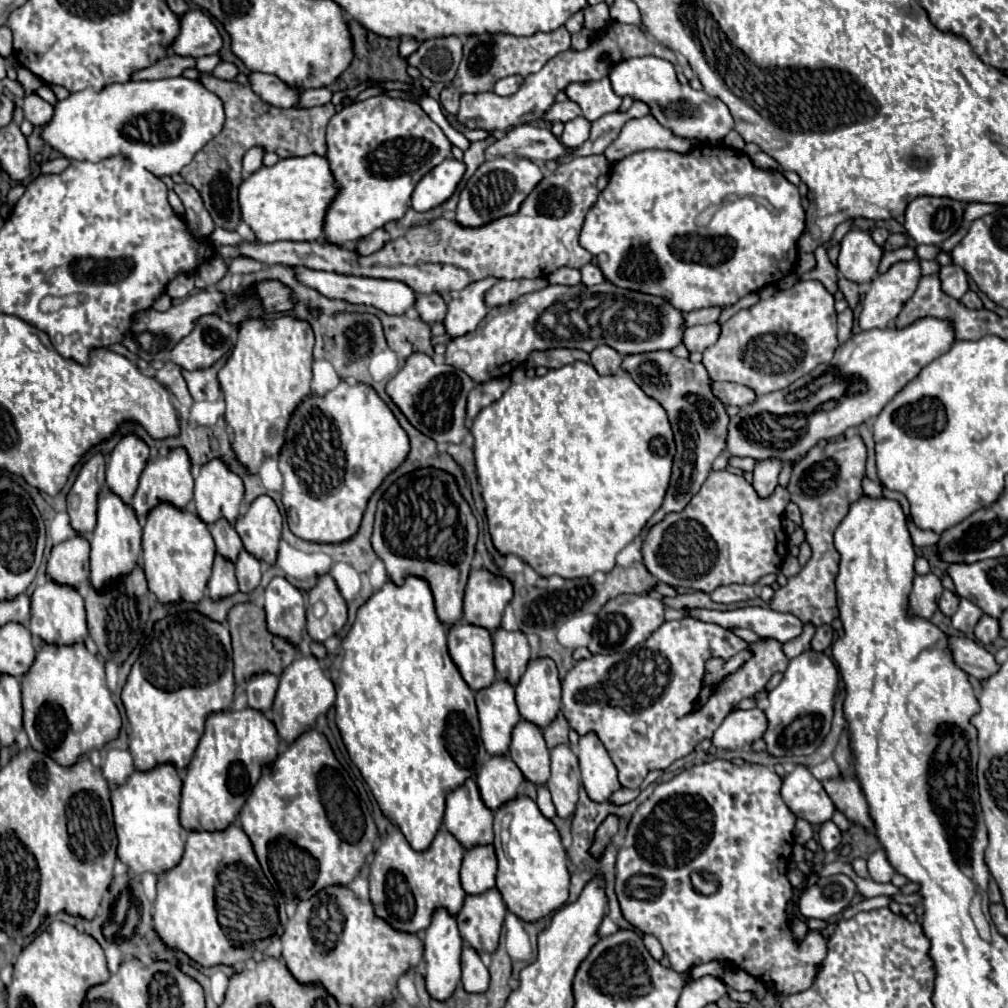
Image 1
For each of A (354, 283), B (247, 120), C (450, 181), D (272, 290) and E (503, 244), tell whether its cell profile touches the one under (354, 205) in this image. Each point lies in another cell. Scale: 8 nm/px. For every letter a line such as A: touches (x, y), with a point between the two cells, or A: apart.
A: apart
B: touches (326, 141)
C: touches (424, 175)
D: apart
E: touches (338, 244)

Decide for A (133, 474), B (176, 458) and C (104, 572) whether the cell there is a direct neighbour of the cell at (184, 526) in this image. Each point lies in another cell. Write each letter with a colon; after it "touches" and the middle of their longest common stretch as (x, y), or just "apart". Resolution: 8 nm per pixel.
A: apart
B: touches (166, 502)
C: touches (141, 542)

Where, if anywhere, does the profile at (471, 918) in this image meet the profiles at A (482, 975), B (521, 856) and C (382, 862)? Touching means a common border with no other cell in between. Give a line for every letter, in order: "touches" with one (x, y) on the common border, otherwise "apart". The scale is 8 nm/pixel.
A: touches (473, 948)
B: touches (502, 897)
C: touches (461, 906)

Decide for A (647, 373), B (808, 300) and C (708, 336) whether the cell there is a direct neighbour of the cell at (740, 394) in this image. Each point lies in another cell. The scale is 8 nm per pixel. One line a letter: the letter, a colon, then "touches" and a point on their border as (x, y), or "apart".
A: touches (716, 395)
B: touches (740, 384)
C: apart

